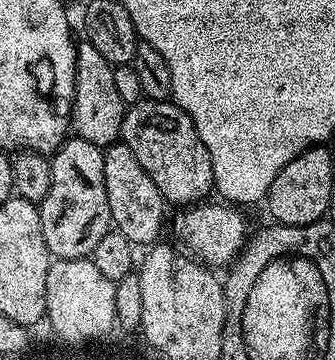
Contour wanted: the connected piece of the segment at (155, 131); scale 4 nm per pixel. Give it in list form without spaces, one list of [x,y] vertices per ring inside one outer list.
[[[143,99],[129,106],[124,115],[120,141],[131,148],[137,162],[171,206],[189,207],[209,198],[206,196],[214,189],[212,159],[192,119],[173,100]]]

